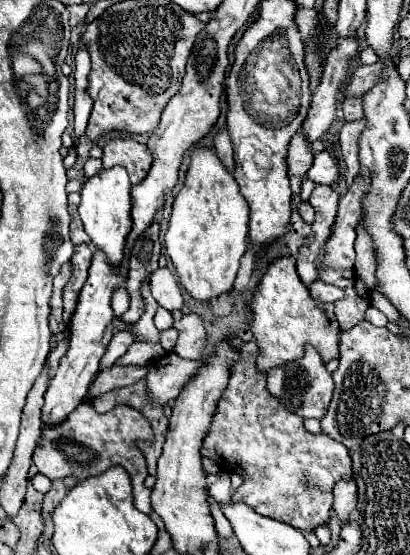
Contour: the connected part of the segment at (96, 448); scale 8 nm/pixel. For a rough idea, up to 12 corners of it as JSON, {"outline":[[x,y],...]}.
{"outline":[[90,403],[42,427],[32,461],[52,481],[114,465],[130,473],[134,507],[152,513],[144,453],[154,435],[128,405]]}

